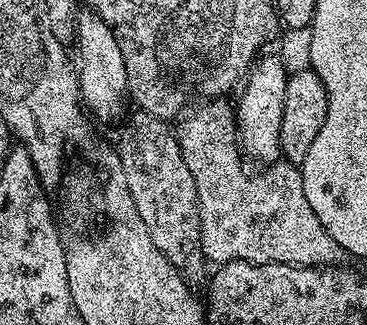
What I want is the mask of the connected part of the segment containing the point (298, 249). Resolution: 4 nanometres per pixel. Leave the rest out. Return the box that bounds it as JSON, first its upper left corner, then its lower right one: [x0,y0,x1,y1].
[177,100,345,266]

